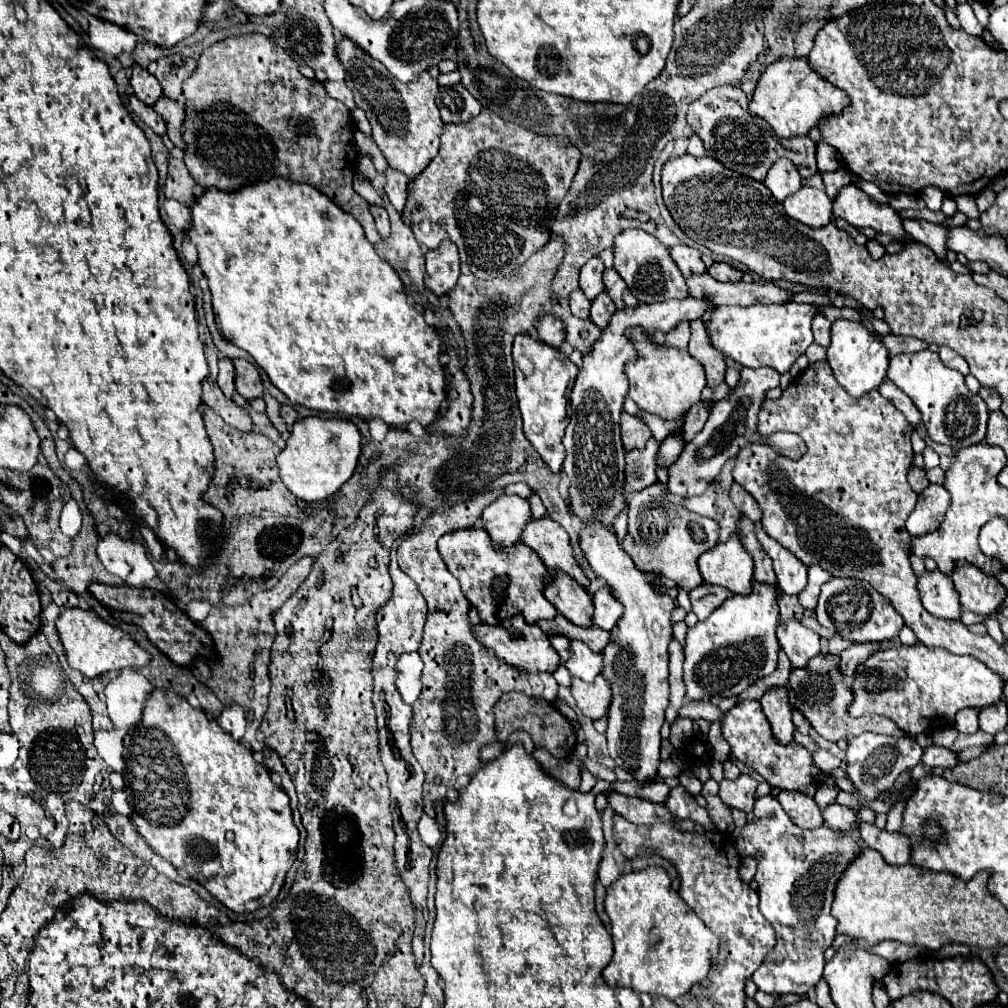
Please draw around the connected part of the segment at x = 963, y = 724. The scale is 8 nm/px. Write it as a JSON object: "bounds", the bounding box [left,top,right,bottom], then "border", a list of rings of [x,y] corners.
{"bounds":[956,708,980,734],"border":[[[964,708],[962,712],[958,712],[956,730],[966,732],[966,734],[978,732],[978,712],[980,710],[976,710],[976,708]]]}

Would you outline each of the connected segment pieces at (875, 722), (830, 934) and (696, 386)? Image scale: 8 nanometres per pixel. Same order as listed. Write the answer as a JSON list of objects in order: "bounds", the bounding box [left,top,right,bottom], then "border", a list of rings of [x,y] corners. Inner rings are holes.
[{"bounds":[788,656,904,742],"border":[[[816,656],[808,662],[806,668],[802,670],[794,670],[790,674],[788,680],[788,688],[790,688],[790,696],[792,696],[792,704],[804,714],[806,720],[810,720],[812,728],[826,740],[838,742],[838,740],[852,740],[854,736],[860,736],[862,732],[876,732],[876,734],[890,734],[890,736],[904,736],[904,732],[900,732],[896,728],[896,724],[892,724],[892,720],[878,716],[878,714],[864,714],[860,718],[850,718],[846,714],[846,706],[852,702],[852,694],[850,694],[850,686],[844,684],[842,674],[836,670],[838,666],[838,656]]]},{"bounds":[732,796,862,996],"border":[[[762,796],[756,800],[754,806],[754,822],[746,824],[740,830],[732,832],[732,842],[736,850],[742,856],[752,856],[760,854],[758,862],[758,872],[754,880],[758,882],[758,896],[760,896],[760,912],[764,918],[774,926],[776,930],[776,946],[772,952],[766,956],[762,966],[754,972],[752,980],[762,992],[768,994],[798,994],[806,996],[816,984],[822,980],[824,972],[824,950],[832,944],[836,936],[836,920],[830,914],[830,904],[832,904],[832,892],[836,882],[840,880],[842,872],[854,860],[860,850],[862,850],[862,840],[858,830],[854,834],[840,834],[828,828],[818,828],[818,830],[802,830],[792,824],[792,820],[786,816],[782,810],[780,802],[774,796]]]},{"bounds":[626,328,706,420],"border":[[[640,328],[630,330],[630,338],[638,350],[638,360],[634,364],[626,364],[626,376],[630,382],[628,396],[644,410],[662,420],[676,420],[688,414],[688,410],[700,402],[700,394],[706,386],[704,368],[696,362],[688,350],[660,348],[650,338],[642,334]]]}]

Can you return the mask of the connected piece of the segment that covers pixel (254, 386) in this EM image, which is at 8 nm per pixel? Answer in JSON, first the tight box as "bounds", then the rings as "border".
{"bounds":[234,360,262,400],"border":[[[234,360],[234,368],[236,368],[236,390],[240,396],[254,400],[258,396],[262,396],[262,380],[260,374],[256,370],[254,364],[250,364],[248,360]]]}

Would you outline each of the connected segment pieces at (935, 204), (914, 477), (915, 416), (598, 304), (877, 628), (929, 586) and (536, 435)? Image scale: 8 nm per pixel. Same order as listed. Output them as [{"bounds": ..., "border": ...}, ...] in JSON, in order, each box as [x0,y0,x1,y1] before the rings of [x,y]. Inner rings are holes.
[{"bounds":[921,186,945,211],"border":[[[929,186],[923,190],[921,197],[928,209],[931,211],[939,211],[945,194],[937,187]]]},{"bounds":[908,466,928,494],"border":[[[912,466],[910,468],[910,472],[908,472],[908,482],[910,482],[910,486],[912,486],[912,490],[916,492],[916,494],[920,494],[924,488],[928,488],[928,478],[926,478],[926,472],[922,470],[922,468],[918,468],[918,466]]]},{"bounds":[878,382,920,426],"border":[[[884,382],[880,388],[878,388],[878,392],[882,392],[882,396],[886,396],[906,418],[908,418],[908,422],[912,424],[912,426],[916,426],[918,422],[920,422],[920,412],[916,410],[916,406],[912,404],[912,400],[900,390],[900,388],[896,388],[892,382]]]},{"bounds":[590,292,616,328],"border":[[[606,292],[598,294],[596,300],[592,300],[590,306],[590,320],[598,326],[598,328],[606,328],[610,322],[610,316],[616,312],[614,302],[610,300],[610,296]]]},{"bounds":[816,578,904,644],"border":[[[832,578],[828,584],[822,586],[822,594],[816,606],[816,618],[824,628],[836,630],[844,638],[850,636],[852,642],[886,644],[892,642],[904,626],[902,616],[894,610],[890,600],[886,600],[866,582],[852,578]]]},{"bounds":[918,570,962,620],"border":[[[934,570],[934,572],[924,572],[918,578],[918,590],[924,608],[946,620],[958,620],[962,616],[962,604],[958,600],[958,592],[950,580],[950,576]]]},{"bounds":[514,336,578,472],"border":[[[530,336],[514,338],[514,372],[516,372],[516,396],[524,420],[524,434],[542,456],[550,472],[560,472],[566,460],[566,450],[562,446],[564,428],[568,424],[568,398],[570,388],[576,380],[578,368],[570,362],[566,354],[550,348],[548,344],[534,340]]]}]

